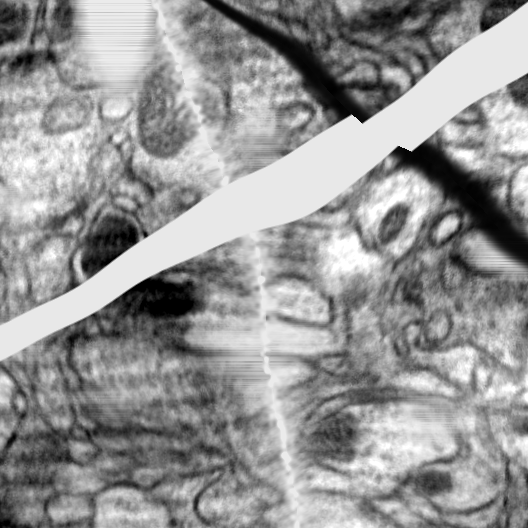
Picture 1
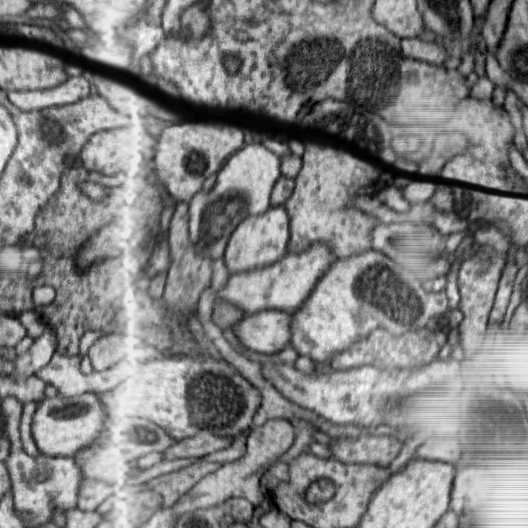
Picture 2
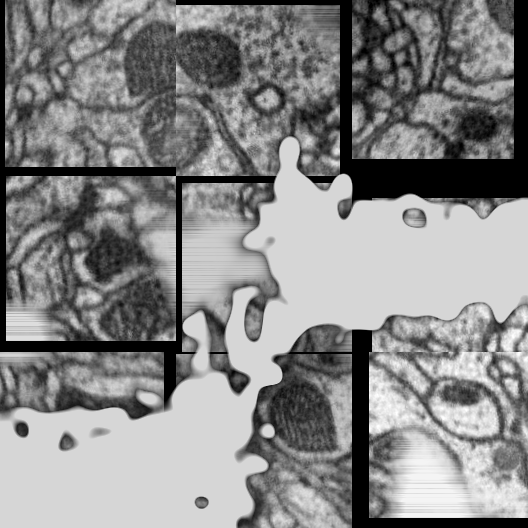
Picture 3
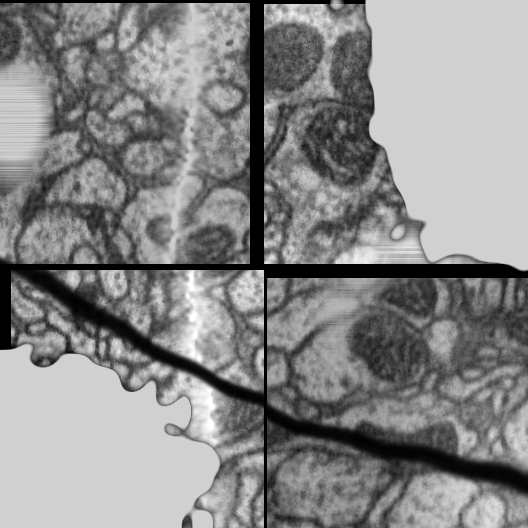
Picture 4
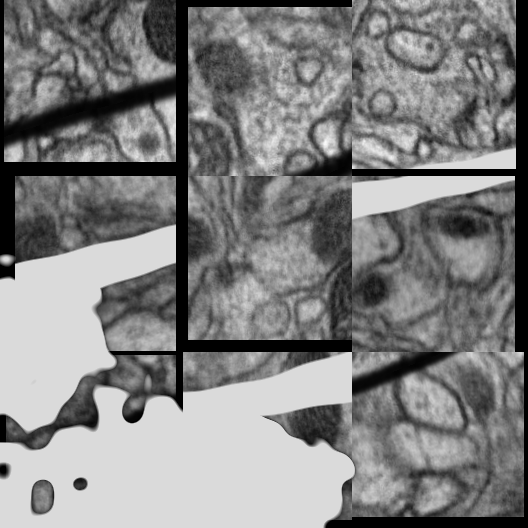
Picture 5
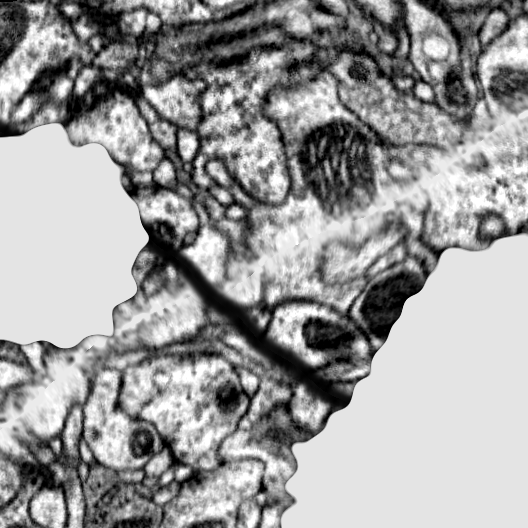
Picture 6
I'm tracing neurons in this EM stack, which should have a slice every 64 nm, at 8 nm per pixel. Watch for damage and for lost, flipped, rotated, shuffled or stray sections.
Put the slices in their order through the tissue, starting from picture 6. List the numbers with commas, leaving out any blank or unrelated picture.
6, 1, 5, 2, 3, 4

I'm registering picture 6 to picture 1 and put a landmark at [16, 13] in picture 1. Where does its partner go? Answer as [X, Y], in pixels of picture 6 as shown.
[503, 84]

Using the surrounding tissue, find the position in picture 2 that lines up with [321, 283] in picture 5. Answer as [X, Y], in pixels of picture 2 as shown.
[391, 124]

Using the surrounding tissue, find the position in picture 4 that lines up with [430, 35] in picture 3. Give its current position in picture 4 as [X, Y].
[74, 72]

